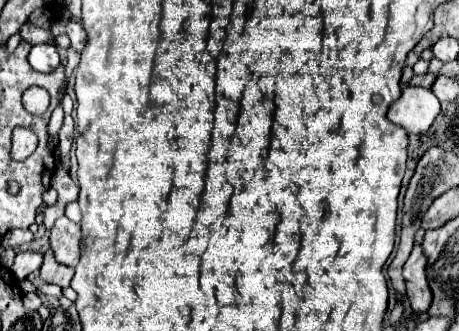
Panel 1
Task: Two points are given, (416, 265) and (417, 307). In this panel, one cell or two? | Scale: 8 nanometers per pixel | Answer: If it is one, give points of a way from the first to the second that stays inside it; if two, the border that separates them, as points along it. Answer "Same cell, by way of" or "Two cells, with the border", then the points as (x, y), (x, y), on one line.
Same cell, by way of (415, 286)

